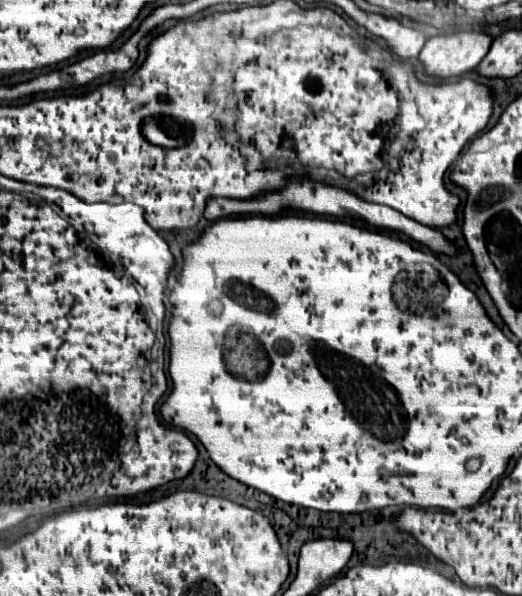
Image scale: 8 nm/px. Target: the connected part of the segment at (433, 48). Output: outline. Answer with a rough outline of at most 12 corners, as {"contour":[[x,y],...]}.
{"contour":[[485,31],[431,37],[419,59],[431,75],[457,77],[481,63]]}

